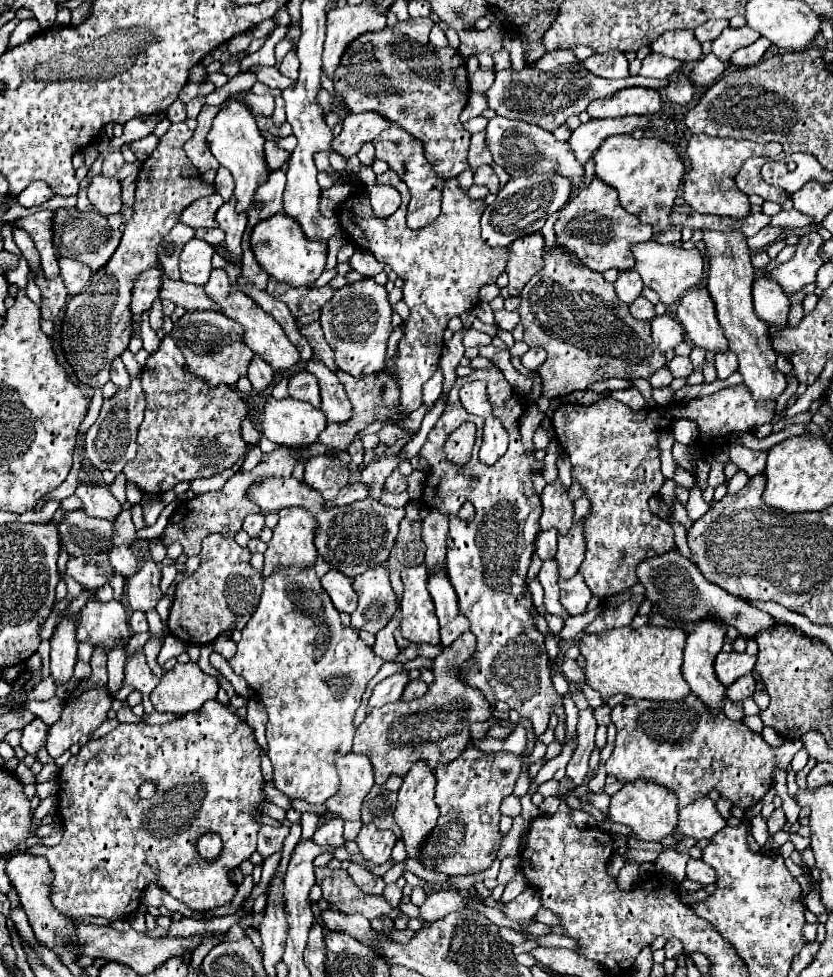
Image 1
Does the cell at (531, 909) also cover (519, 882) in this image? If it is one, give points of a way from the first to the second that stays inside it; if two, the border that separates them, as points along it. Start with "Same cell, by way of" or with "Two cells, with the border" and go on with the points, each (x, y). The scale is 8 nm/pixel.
Two cells, with the border (501, 902), (513, 901), (514, 899), (516, 899), (516, 897), (519, 897), (525, 891), (525, 888), (527, 888), (528, 886)

